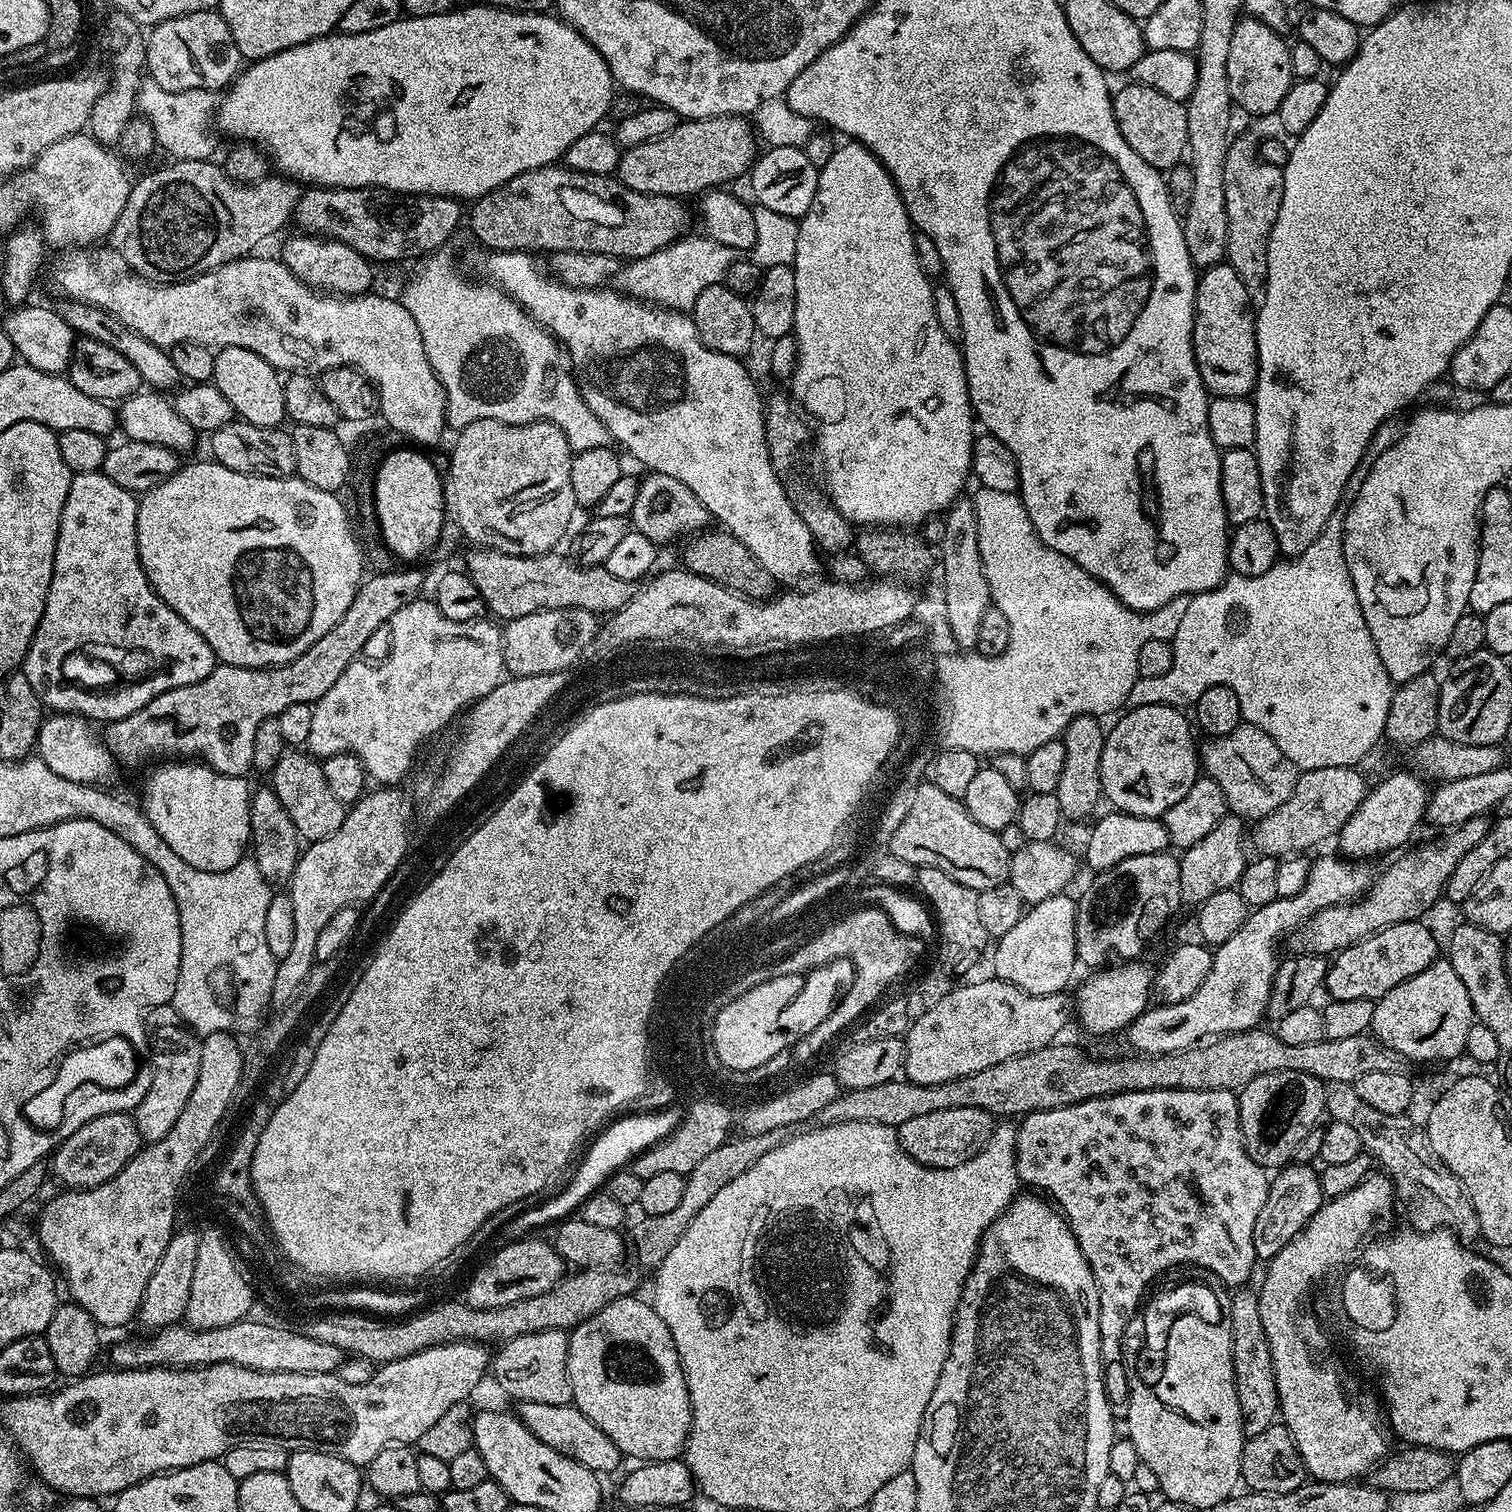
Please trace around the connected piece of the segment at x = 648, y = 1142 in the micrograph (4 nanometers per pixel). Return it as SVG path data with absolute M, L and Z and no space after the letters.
M664 1110L653 1112L638 1112L635 1114L626 1114L609 1123L594 1139L596 1139L589 1148L586 1156L583 1158L576 1174L567 1184L564 1191L554 1198L546 1201L544 1204L532 1208L522 1213L514 1219L510 1226L504 1230L505 1239L518 1238L527 1235L531 1228L538 1228L548 1223L554 1224L570 1215L573 1215L584 1204L585 1198L592 1196L605 1185L609 1177L621 1171L628 1163L631 1163L641 1152L649 1146L656 1144L661 1138L668 1136L674 1127L674 1120L668 1117L669 1113Z

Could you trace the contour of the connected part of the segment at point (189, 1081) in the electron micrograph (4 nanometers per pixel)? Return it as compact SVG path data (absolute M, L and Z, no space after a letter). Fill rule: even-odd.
M171 1006L148 1009L144 1018L144 1034L145 1037L152 1039L153 1036L156 1039L156 1053L150 1056L150 1090L146 1090L146 1098L138 1102L134 1119L141 1141L149 1145L170 1134L182 1110L186 1110L190 1094L194 1094L194 1082L198 1082L200 1073L200 1040L191 1028L178 1022L176 1010Z

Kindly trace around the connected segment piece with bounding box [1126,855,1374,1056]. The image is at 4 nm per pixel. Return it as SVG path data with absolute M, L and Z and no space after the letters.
M1324 856L1317 864L1315 861L1308 869L1306 886L1302 886L1298 894L1281 896L1266 906L1249 911L1242 930L1238 930L1234 938L1226 938L1226 942L1213 951L1210 974L1206 974L1202 986L1198 986L1186 1002L1149 1007L1128 1025L1126 1035L1132 1047L1129 1049L1146 1056L1170 1054L1195 1048L1209 1038L1257 1027L1265 1019L1272 997L1272 983L1278 965L1276 947L1280 939L1287 932L1295 933L1318 910L1355 902L1372 887L1374 872L1364 865L1367 863L1336 856Z

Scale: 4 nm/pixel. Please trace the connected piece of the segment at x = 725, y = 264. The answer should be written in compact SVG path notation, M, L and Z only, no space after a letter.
M703 234L691 236L681 238L676 243L671 244L669 248L658 250L641 260L627 261L614 277L615 287L623 295L631 296L641 302L647 302L652 306L659 306L669 310L692 309L694 302L698 298L698 294L702 294L702 290L706 290L706 286L714 286L721 283L727 277L728 270L732 267L734 260L733 257L728 257L731 256L730 250L726 246L719 244L718 241L709 240Z

